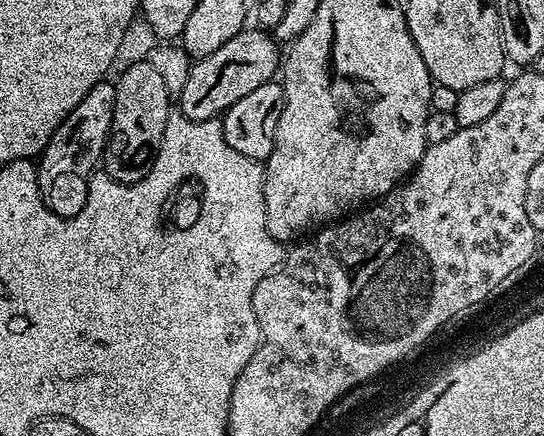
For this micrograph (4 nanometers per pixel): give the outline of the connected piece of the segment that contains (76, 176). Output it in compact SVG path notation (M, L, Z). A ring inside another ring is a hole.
M101 81L94 85L94 89L90 89L90 93L82 97L82 101L78 101L66 121L62 121L54 137L50 137L38 156L36 180L40 186L40 196L44 204L63 219L73 219L86 205L88 180L101 162L104 145L112 129L115 96L115 82Z

